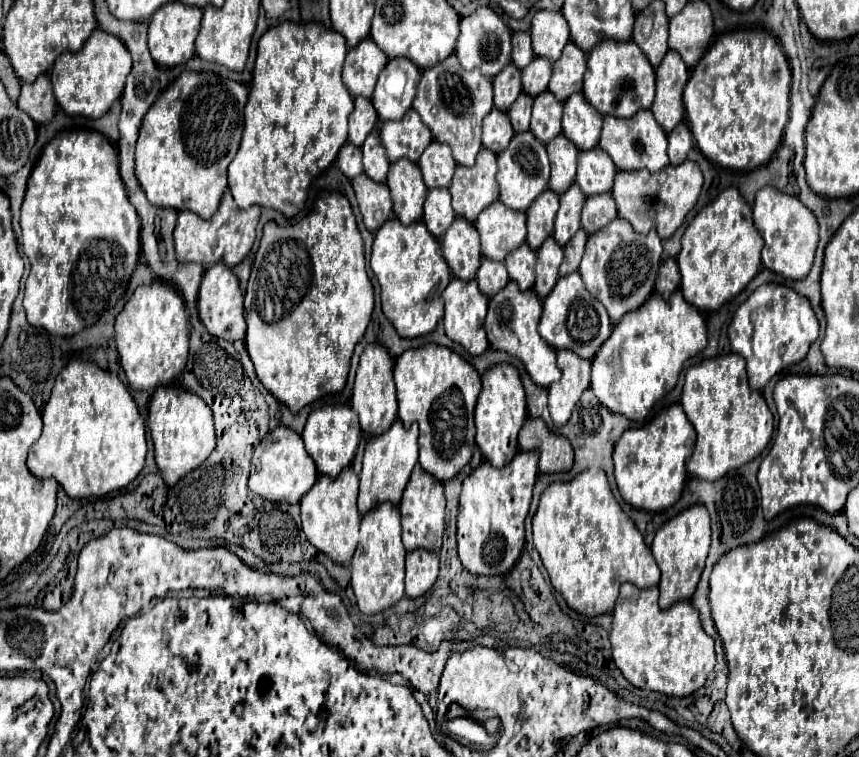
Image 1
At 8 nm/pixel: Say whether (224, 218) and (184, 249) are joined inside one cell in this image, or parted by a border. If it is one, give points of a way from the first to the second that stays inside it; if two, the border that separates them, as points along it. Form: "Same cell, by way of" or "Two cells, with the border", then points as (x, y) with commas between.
Same cell, by way of (192, 243)

